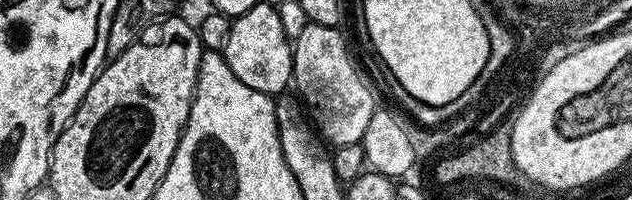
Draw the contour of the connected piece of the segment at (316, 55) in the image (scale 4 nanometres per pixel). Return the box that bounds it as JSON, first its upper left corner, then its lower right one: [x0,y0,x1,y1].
[292,22,377,147]

